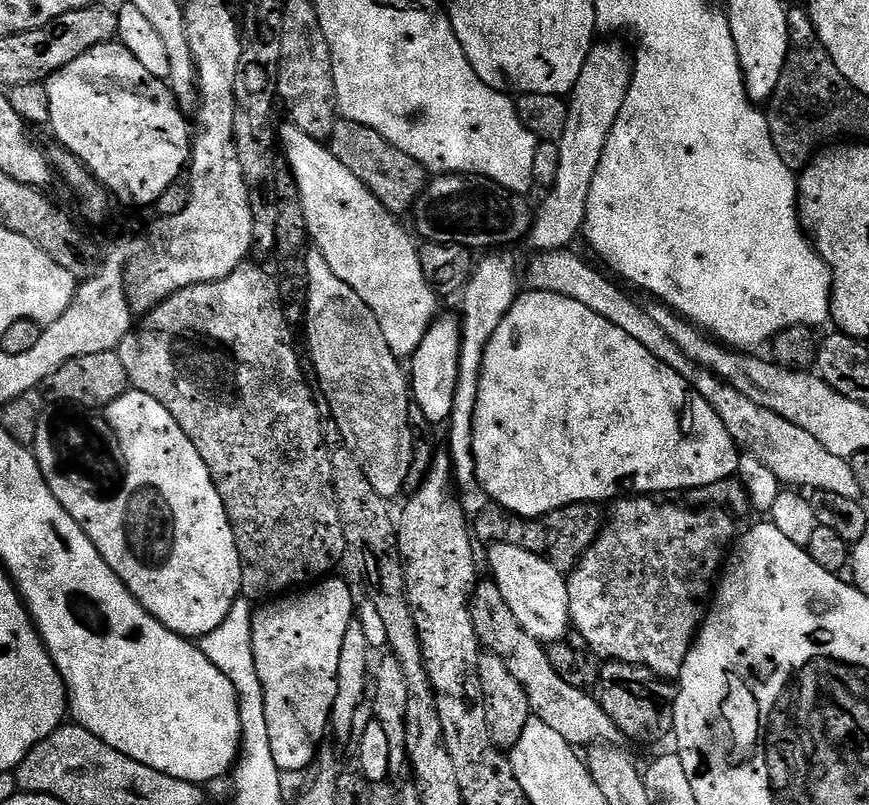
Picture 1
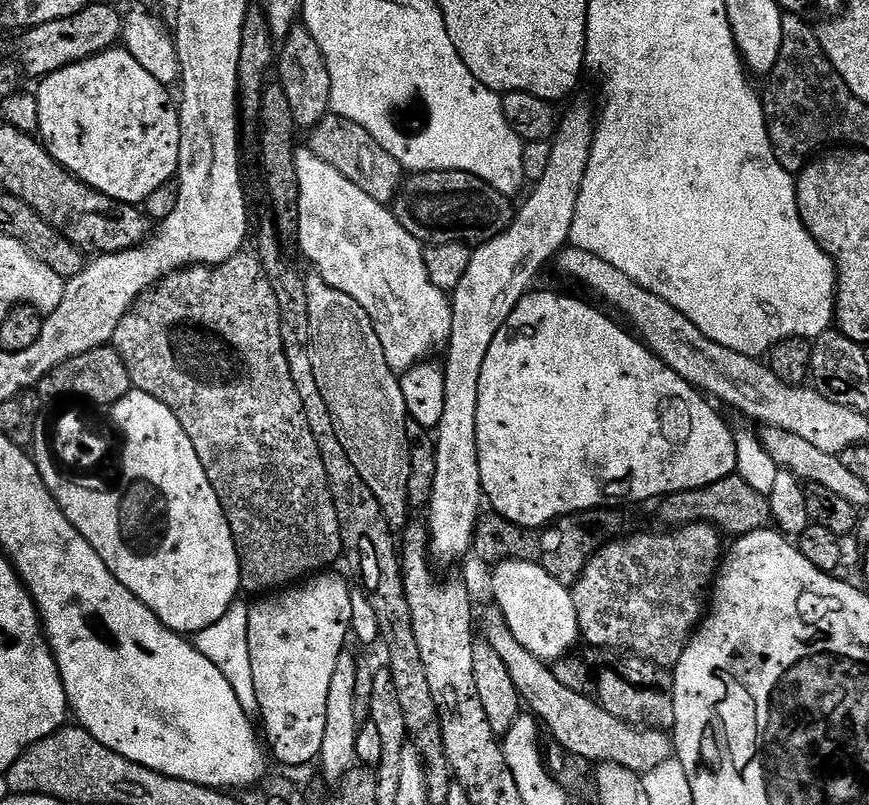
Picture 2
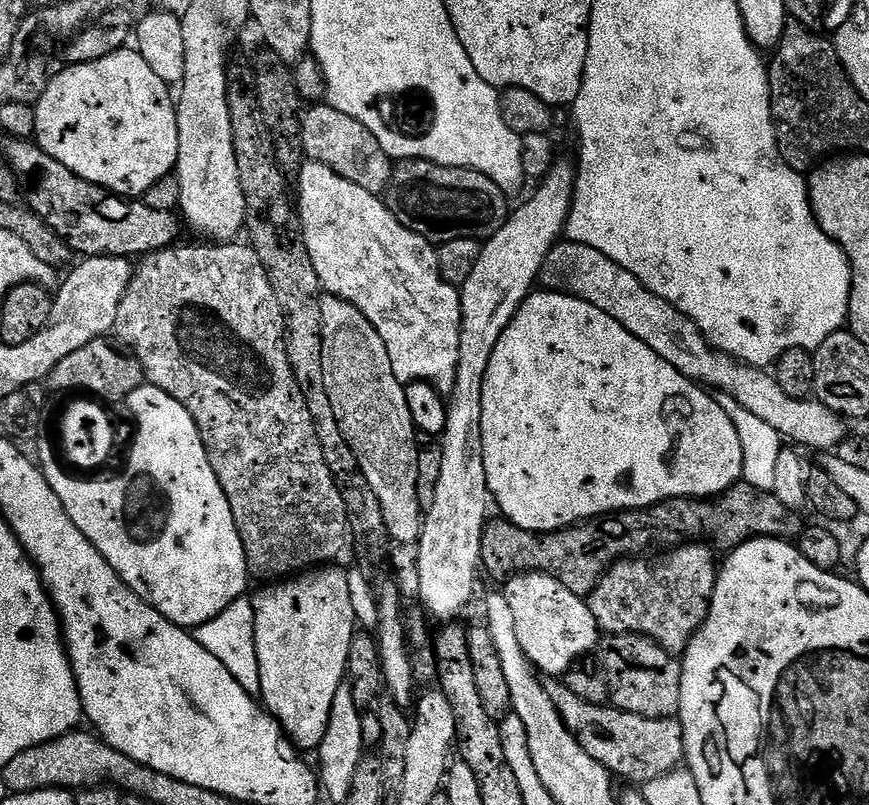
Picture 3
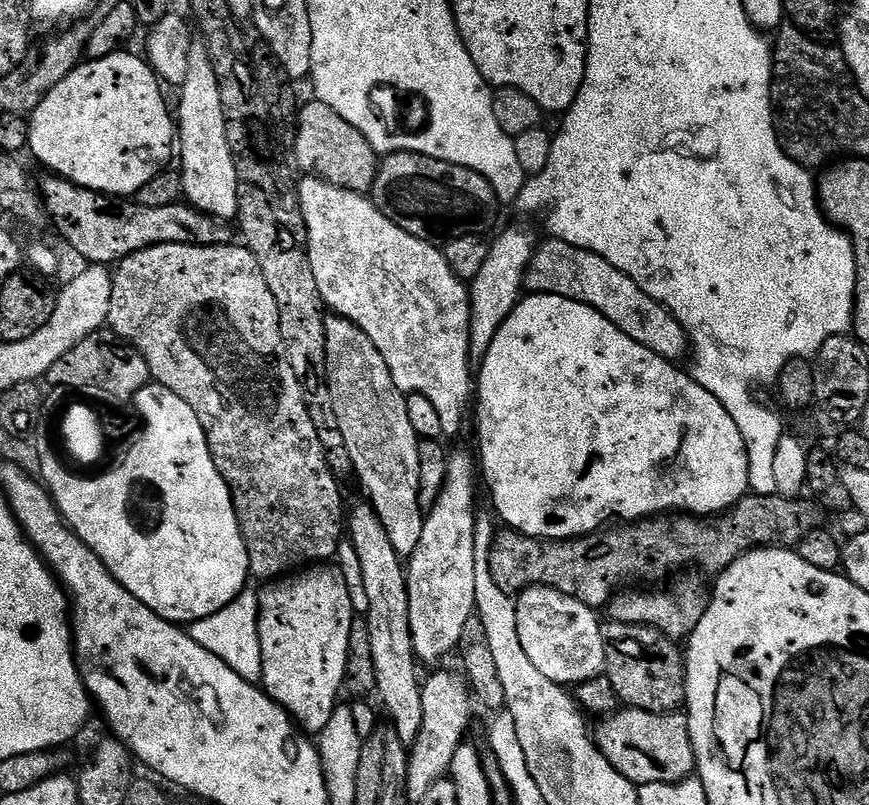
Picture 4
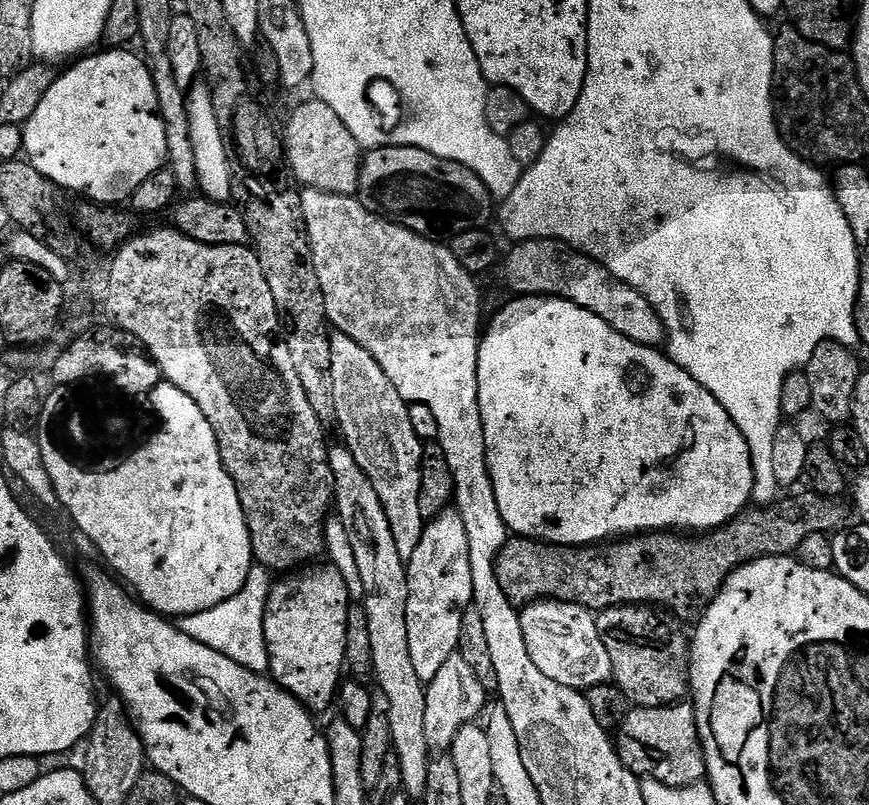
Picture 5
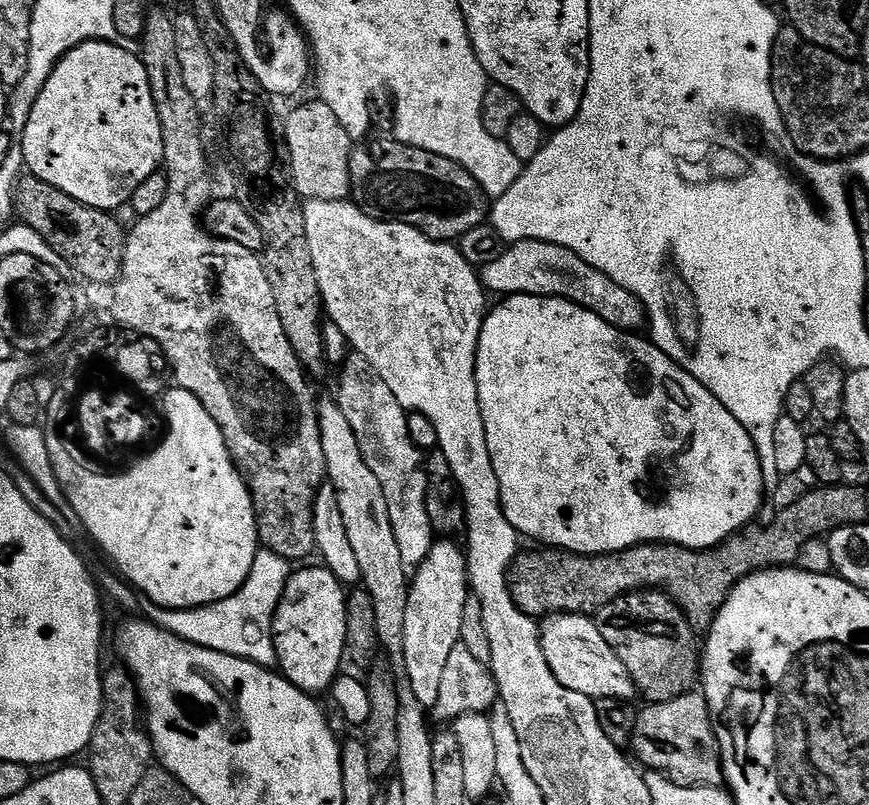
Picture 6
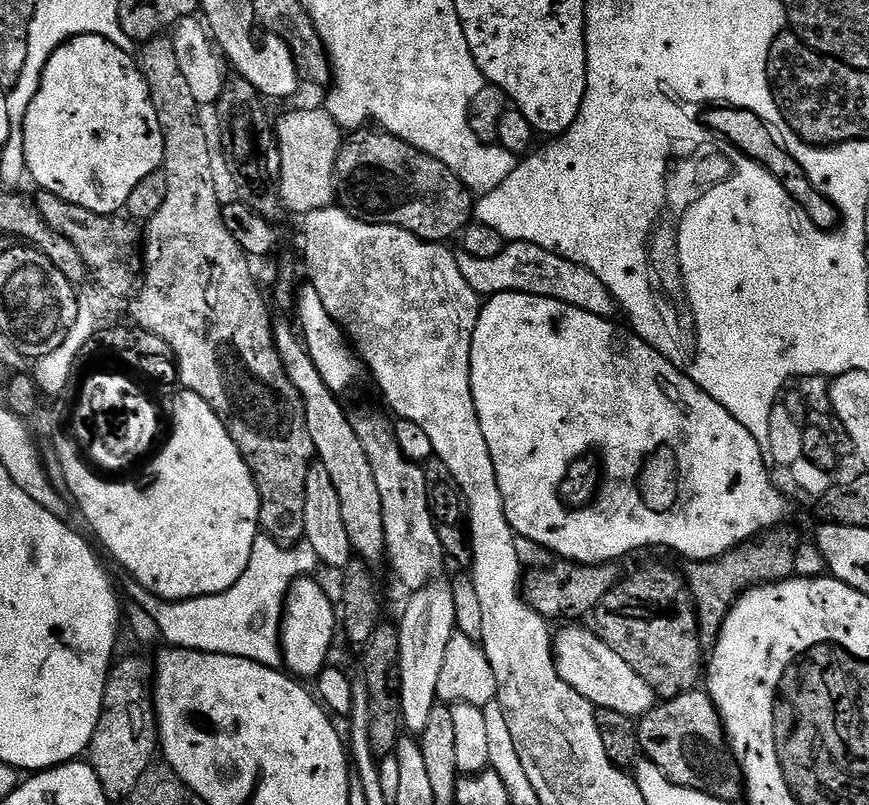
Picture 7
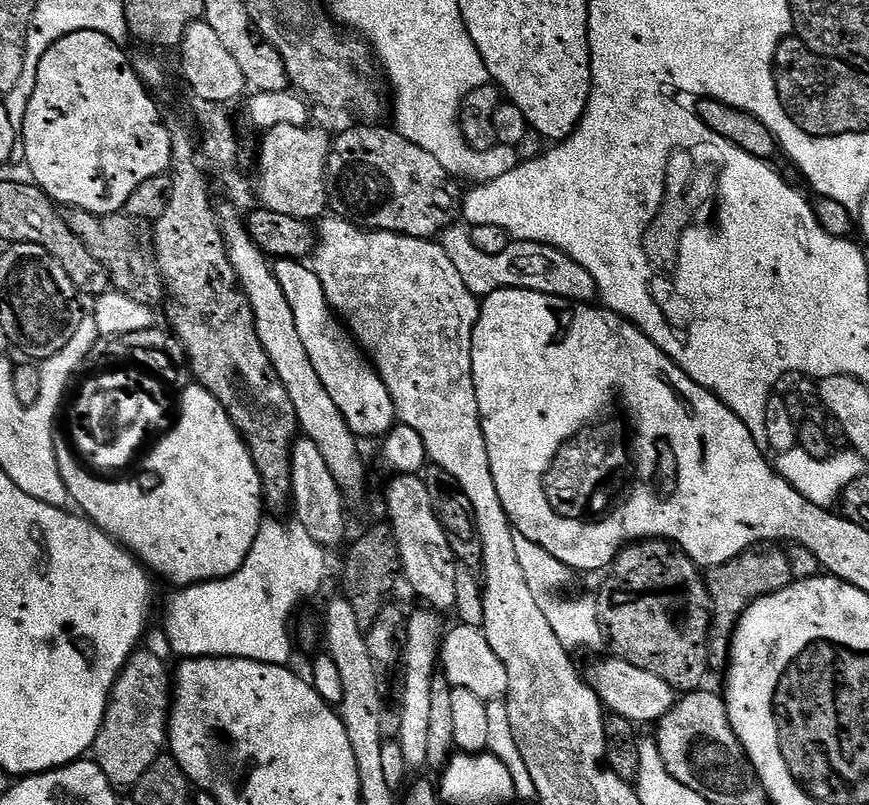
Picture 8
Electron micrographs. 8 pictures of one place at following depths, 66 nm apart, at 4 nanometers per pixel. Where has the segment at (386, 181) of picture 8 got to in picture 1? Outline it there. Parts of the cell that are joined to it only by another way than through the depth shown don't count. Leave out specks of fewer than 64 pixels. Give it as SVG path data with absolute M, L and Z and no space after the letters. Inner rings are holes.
M440 174L432 179L425 183L410 212L416 219L415 235L421 241L496 250L499 244L512 244L531 233L534 208L521 193L506 190L484 176Z

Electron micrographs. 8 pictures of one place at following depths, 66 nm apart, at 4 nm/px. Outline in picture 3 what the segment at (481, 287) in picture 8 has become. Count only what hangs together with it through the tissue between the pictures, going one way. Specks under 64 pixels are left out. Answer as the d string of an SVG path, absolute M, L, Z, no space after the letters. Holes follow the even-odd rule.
M565 239L546 254L546 262L542 262L539 283L545 289L553 292L567 292L569 296L577 296L579 300L590 302L590 306L598 306L602 314L610 314L614 322L626 326L638 342L646 342L658 358L666 358L674 370L678 370L686 378L708 390L717 390L730 395L737 400L750 414L758 414L785 441L804 448L835 449L846 435L846 420L844 417L820 404L815 398L795 400L782 390L771 371L755 368L752 364L742 364L733 360L725 352L713 348L708 340L698 330L698 326L686 314L682 314L670 302L658 298L630 270L618 266L602 250L594 250L594 246L582 246L578 242ZM793 440L793 441L792 441ZM801 444L801 445L800 445ZM804 447L804 448L803 448Z

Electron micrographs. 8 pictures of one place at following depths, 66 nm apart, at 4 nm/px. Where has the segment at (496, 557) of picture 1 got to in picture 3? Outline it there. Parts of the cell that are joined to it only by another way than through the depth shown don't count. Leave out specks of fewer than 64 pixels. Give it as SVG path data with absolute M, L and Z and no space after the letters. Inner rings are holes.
M521 572L505 584L508 585L502 588L502 595L506 602L510 602L518 642L522 642L522 650L533 668L545 677L563 677L577 667L576 659L579 656L597 651L602 633L596 627L594 614L588 609L587 603L566 590L562 582L541 572Z

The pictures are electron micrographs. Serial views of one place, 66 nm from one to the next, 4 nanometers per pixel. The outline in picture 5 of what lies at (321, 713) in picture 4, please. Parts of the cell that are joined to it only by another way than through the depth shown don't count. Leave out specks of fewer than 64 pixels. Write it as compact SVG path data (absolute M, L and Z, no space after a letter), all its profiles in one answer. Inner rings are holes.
M324 562L321 568L308 566L281 582L273 583L272 593L266 606L264 633L268 647L268 672L281 688L305 708L317 710L337 699L342 677L346 672L346 630L348 629L348 609L350 597L346 578L330 562Z

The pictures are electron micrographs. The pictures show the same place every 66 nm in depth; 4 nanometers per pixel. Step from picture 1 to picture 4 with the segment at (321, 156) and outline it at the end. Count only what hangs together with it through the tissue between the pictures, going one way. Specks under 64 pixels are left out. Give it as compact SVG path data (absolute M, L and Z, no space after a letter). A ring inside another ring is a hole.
M315 174L303 178L305 180L301 179L298 184L300 212L308 231L310 266L325 305L335 315L357 324L366 338L378 346L400 392L425 396L434 402L434 410L438 410L438 418L442 418L445 437L458 435L464 419L470 416L470 405L474 400L469 285L454 274L450 262L435 243L414 238L414 234L390 222L367 195L334 186Z

